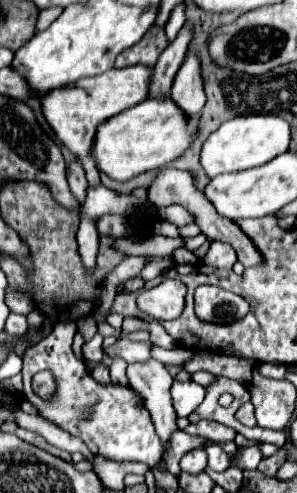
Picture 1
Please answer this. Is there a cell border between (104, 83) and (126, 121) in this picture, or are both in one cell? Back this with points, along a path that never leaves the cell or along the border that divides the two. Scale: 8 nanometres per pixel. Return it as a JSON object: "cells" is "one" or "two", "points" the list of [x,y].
{"cells":"two","points":[[97,126],[107,120],[107,118],[119,115],[121,112],[127,111],[127,108],[135,107],[135,104],[146,100]]}

